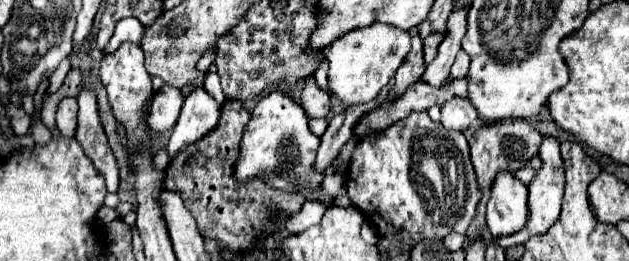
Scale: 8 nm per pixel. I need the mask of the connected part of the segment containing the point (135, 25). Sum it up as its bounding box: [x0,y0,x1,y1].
[102,18,144,54]

